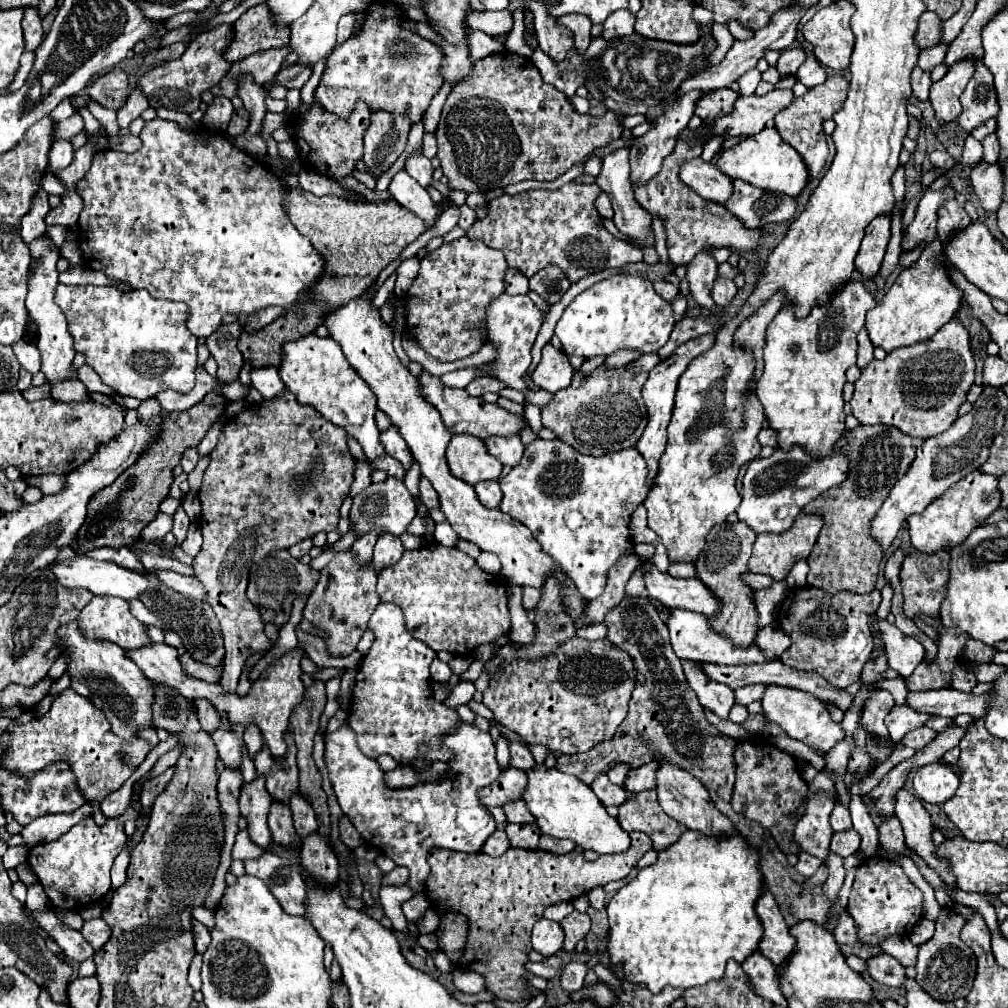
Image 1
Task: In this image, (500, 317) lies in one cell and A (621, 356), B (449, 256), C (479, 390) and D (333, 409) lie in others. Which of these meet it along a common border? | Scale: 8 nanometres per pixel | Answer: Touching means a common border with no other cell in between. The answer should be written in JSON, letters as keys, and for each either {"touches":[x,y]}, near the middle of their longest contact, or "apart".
{"A":"apart","B":{"touches":[486,313]},"C":{"touches":[498,379]},"D":"apart"}

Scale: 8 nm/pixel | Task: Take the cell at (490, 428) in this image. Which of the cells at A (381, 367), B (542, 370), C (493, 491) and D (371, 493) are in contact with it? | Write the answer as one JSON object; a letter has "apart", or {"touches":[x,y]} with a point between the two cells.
{"A":{"touches":[434,406]},"B":"apart","C":"apart","D":"apart"}

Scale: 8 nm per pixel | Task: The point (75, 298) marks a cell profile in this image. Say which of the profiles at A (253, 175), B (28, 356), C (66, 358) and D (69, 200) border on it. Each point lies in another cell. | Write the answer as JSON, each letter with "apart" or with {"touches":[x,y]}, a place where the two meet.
{"A":{"touches":[171,301]},"B":"apart","C":{"touches":[65,317]},"D":"apart"}

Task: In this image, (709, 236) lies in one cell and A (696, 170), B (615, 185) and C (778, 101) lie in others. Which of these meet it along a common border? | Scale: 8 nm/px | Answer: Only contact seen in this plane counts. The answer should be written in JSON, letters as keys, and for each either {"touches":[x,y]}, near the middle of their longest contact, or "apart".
{"A":{"touches":[692,188]},"B":{"touches":[640,204]},"C":{"touches":[691,142]}}

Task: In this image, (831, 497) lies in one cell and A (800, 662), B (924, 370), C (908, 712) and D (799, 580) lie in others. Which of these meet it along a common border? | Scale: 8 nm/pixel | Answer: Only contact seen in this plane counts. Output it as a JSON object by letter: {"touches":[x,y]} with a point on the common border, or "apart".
{"A":{"touches":[840,589]},"B":{"touches":[894,426]},"C":"apart","D":{"touches":[808,571]}}

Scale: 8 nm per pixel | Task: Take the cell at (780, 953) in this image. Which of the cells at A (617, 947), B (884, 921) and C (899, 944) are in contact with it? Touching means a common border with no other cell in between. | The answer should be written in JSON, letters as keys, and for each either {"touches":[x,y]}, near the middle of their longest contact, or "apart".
{"A":{"touches":[758,917]},"B":"apart","C":"apart"}

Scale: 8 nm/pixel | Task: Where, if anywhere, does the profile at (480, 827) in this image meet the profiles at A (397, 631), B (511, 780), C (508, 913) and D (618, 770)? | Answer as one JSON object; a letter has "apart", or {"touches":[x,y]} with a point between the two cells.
{"A":{"touches":[444,743]},"B":{"touches":[486,787]},"C":{"touches":[446,848]},"D":"apart"}

